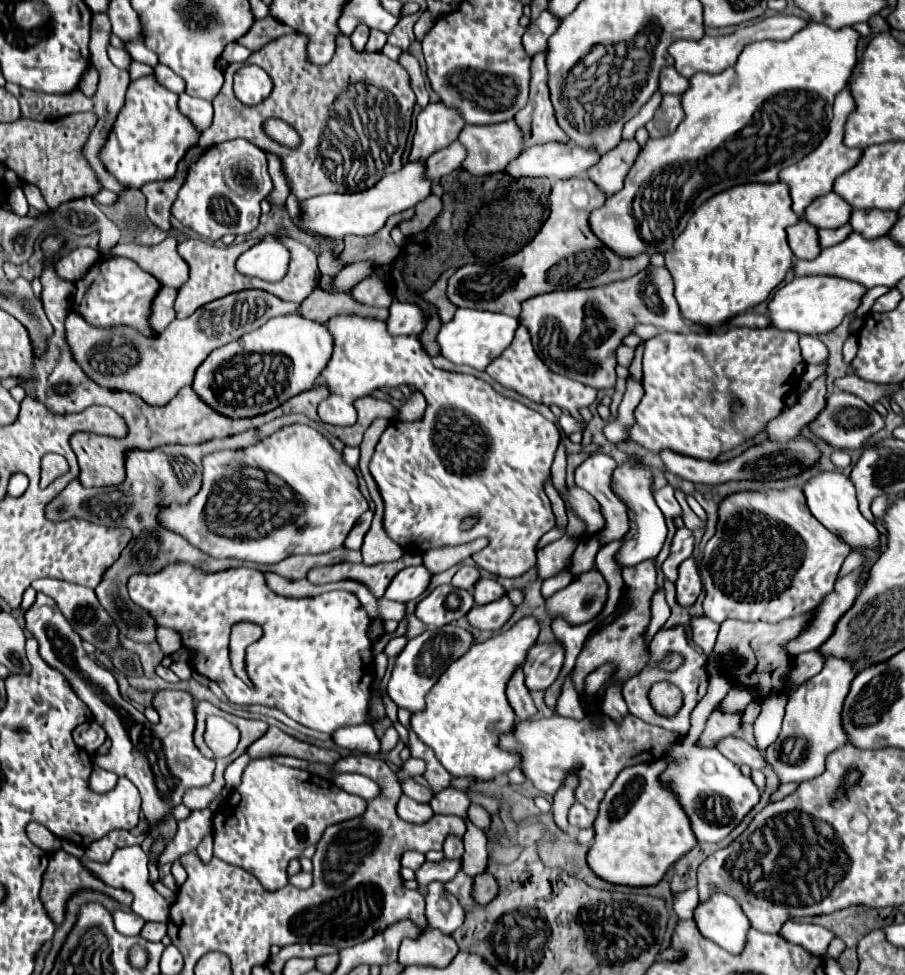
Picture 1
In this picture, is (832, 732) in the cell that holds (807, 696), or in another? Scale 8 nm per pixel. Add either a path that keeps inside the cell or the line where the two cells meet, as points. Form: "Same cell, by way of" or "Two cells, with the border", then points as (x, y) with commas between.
Same cell, by way of (819, 714)

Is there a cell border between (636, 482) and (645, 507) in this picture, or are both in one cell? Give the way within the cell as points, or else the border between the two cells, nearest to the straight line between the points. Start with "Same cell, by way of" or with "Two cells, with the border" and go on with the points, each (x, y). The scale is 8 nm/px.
Same cell, by way of (634, 494)

